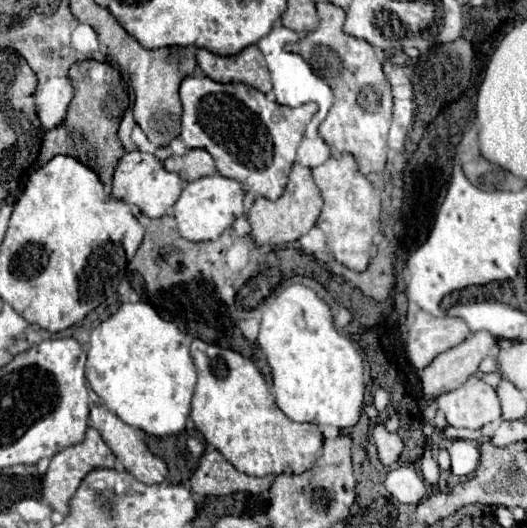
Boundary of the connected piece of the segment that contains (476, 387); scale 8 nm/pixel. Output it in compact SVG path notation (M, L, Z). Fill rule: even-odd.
M470 377L462 387L440 395L436 403L452 427L476 431L502 417L496 391L478 377Z

